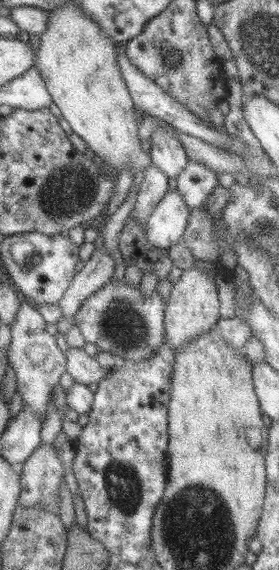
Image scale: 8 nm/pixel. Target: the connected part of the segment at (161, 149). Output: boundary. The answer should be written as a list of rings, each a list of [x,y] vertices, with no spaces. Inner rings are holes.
[[[155,129],[151,133],[150,162],[169,179],[175,179],[187,165],[185,149],[169,129]]]

